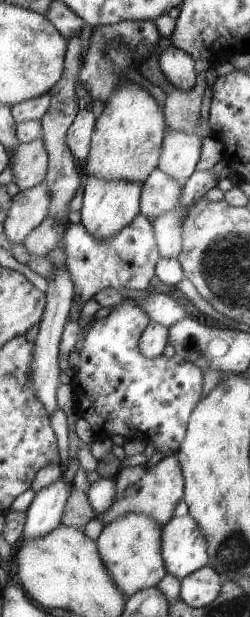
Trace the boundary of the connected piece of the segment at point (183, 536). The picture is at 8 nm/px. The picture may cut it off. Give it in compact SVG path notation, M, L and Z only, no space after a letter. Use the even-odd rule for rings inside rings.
M189 514L172 517L163 525L161 550L166 573L178 580L208 563L206 540Z

